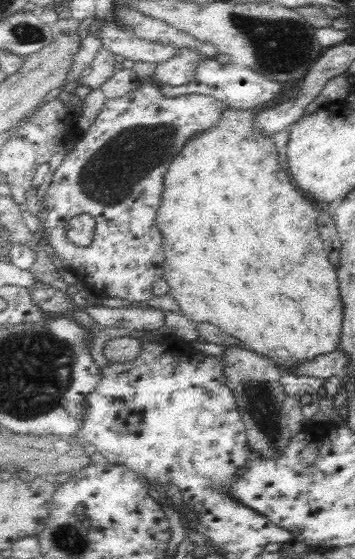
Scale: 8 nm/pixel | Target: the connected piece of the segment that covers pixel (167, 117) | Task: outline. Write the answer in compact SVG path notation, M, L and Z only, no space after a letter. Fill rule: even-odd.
M153 83L140 84L123 97L106 99L96 117L90 120L88 129L80 131L74 139L73 148L63 161L53 166L51 183L40 199L40 210L36 213L39 225L32 235L46 246L47 256L52 261L55 257L62 259L98 300L118 297L129 302L153 301L152 283L162 278L163 273L162 235L155 219L164 175L180 147L184 147L192 135L212 127L226 108L226 104L208 95L166 96L161 87ZM82 214L96 222L88 245L76 244L66 234L68 221Z

